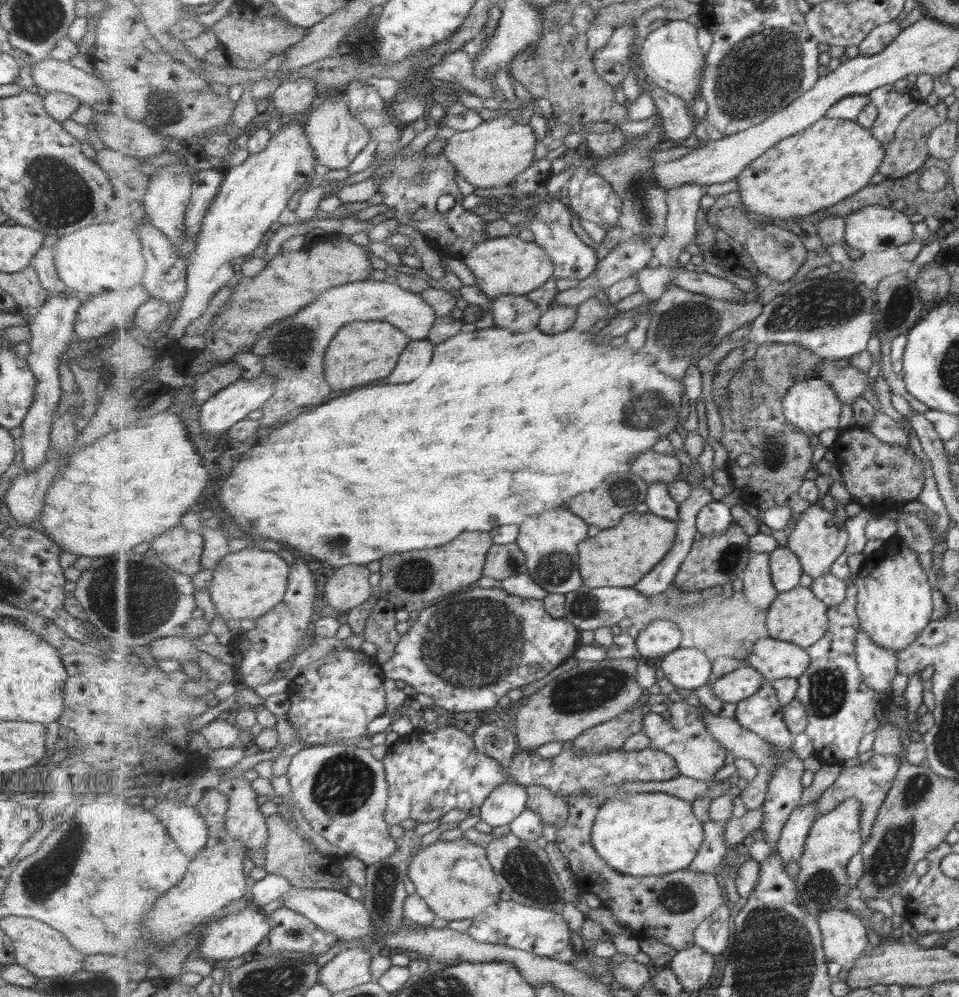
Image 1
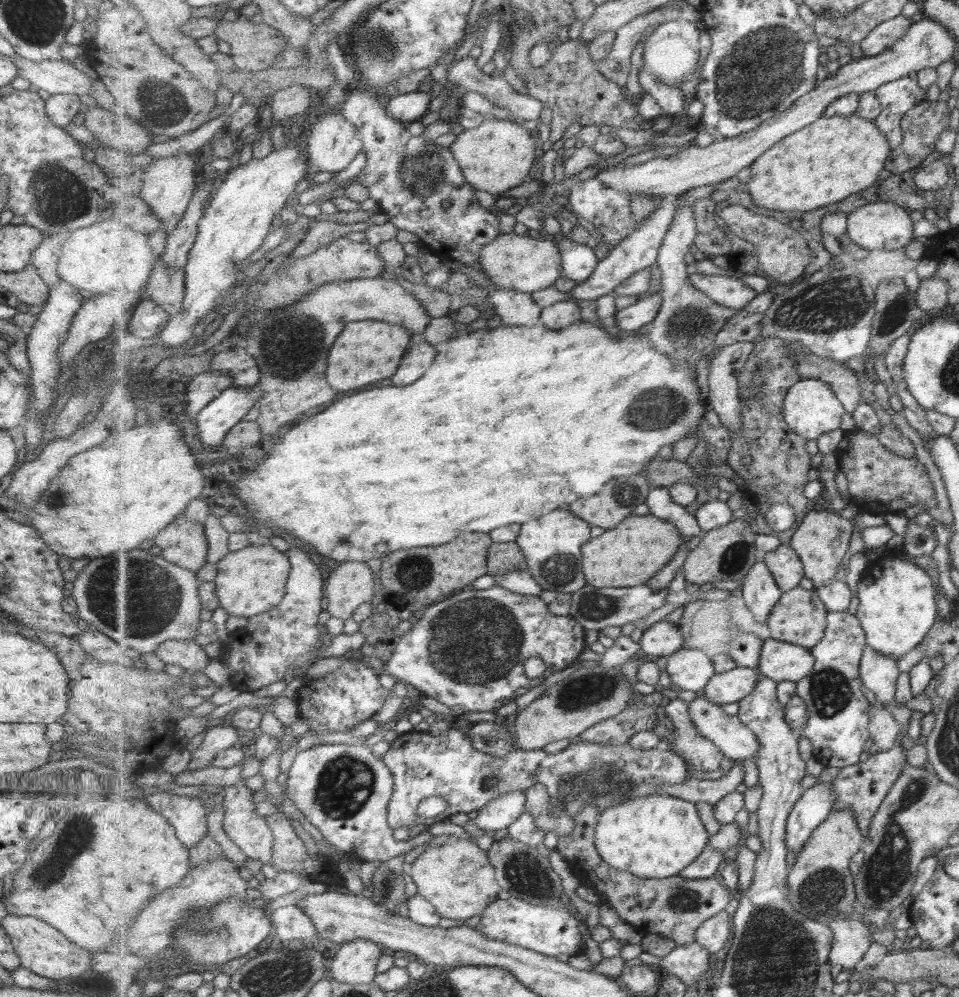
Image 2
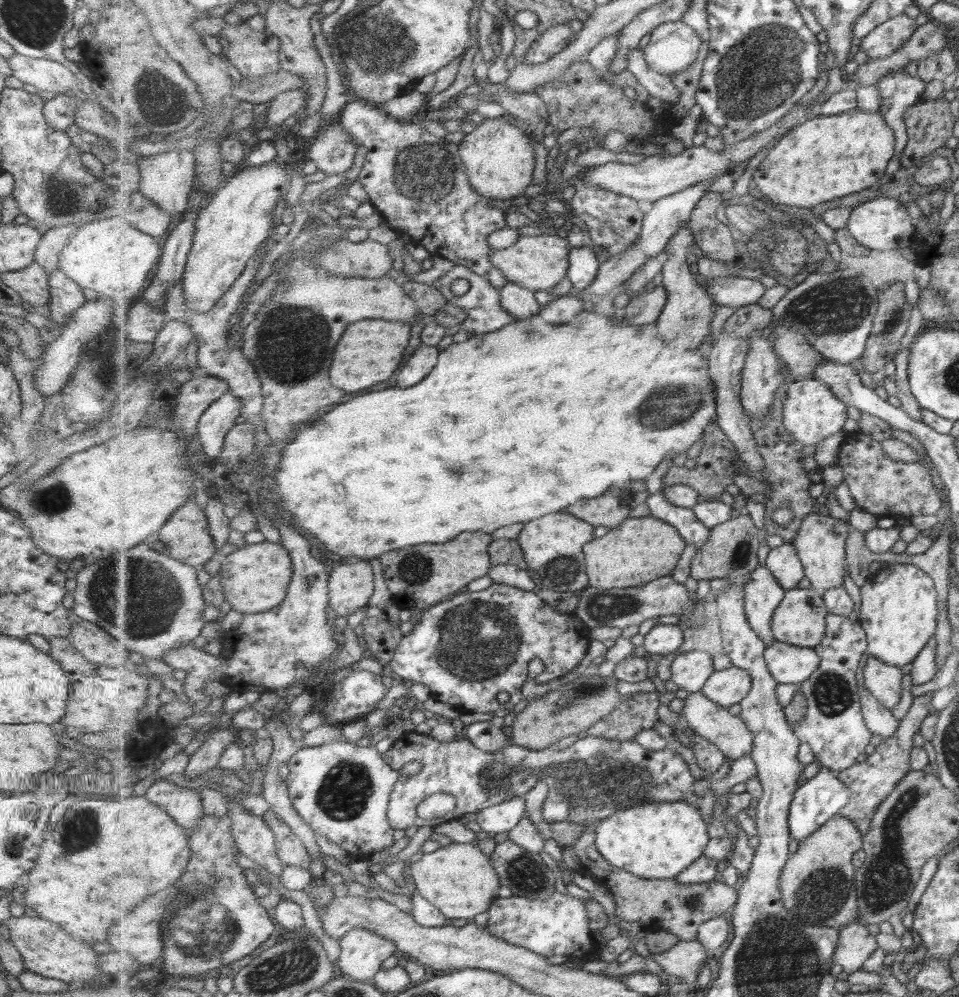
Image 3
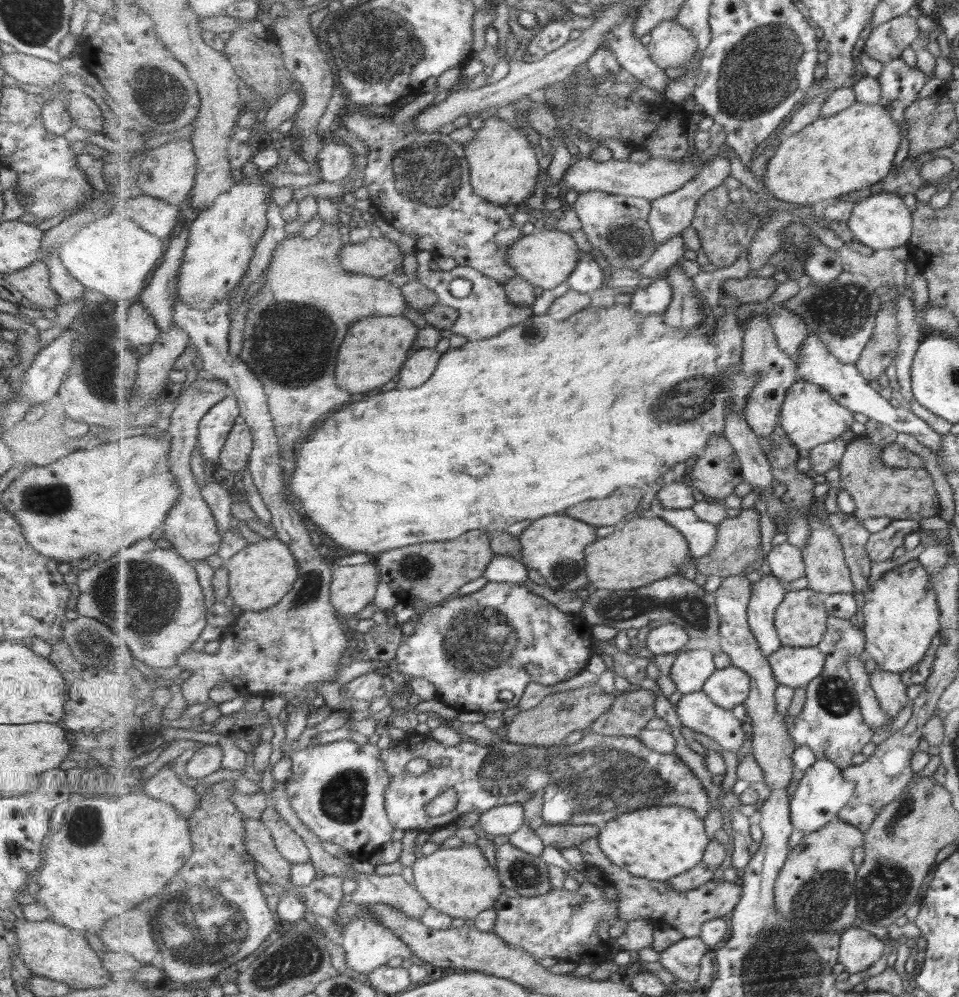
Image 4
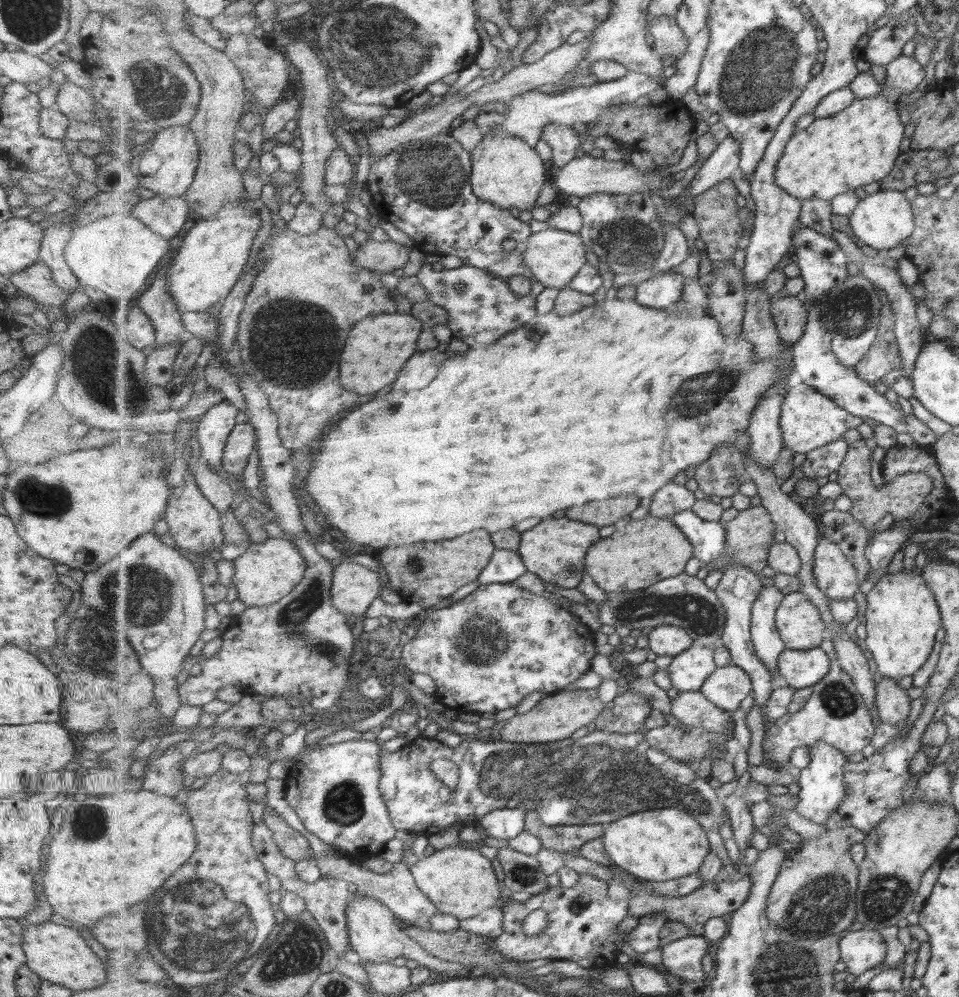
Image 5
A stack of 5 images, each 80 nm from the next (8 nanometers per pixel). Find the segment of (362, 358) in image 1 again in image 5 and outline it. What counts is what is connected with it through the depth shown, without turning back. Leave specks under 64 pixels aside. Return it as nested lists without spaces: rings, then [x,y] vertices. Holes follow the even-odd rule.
[[[379,314],[357,322],[343,352],[343,386],[347,386],[347,390],[355,390],[357,394],[373,394],[393,384],[405,362],[415,354],[419,334],[425,328],[426,325],[411,314]]]

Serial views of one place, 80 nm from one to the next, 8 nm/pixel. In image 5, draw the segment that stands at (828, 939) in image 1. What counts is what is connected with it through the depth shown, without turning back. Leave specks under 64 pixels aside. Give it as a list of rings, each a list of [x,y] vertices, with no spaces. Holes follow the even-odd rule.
[[[863,928],[846,934],[840,941],[840,950],[848,972],[859,976],[883,962],[887,942],[879,931]]]

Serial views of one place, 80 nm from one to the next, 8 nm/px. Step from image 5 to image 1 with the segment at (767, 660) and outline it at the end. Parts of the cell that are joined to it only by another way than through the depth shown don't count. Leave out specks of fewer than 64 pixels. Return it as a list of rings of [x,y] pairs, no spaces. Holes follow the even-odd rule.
[[[755,553],[750,566],[742,576],[743,591],[747,598],[762,611],[767,611],[771,603],[779,596],[772,579],[769,554]]]

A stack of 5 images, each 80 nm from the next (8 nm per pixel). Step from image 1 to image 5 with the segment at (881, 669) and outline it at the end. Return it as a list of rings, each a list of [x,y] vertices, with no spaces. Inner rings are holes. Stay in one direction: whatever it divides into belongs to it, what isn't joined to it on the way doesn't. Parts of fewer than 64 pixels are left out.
[[[883,676],[883,680],[876,684],[876,704],[883,724],[903,722],[909,714],[910,700],[894,678]]]

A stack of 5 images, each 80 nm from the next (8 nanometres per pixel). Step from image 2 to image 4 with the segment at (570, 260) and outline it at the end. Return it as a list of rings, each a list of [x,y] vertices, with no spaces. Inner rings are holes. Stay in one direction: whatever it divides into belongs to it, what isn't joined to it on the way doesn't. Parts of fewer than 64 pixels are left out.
[[[581,251],[577,268],[568,284],[570,289],[582,294],[590,294],[606,284],[603,280],[603,270],[591,253]]]

